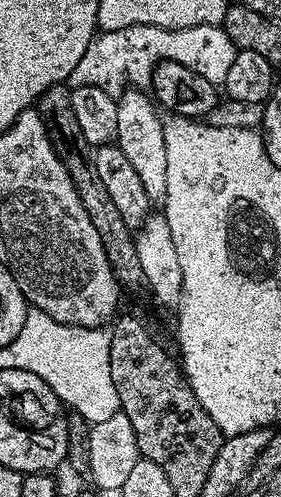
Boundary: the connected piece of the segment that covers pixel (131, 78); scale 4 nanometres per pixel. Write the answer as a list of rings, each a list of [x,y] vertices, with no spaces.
[[[138,24],[125,26],[125,30],[100,31],[91,45],[81,54],[81,62],[73,66],[72,85],[88,84],[112,94],[119,94],[131,86],[152,83],[155,66],[160,60],[172,60],[181,66],[189,66],[197,74],[216,82],[222,82],[233,66],[236,46],[217,24],[202,24],[181,30],[169,30],[161,26]]]

